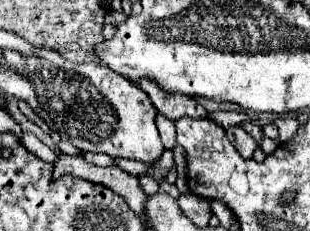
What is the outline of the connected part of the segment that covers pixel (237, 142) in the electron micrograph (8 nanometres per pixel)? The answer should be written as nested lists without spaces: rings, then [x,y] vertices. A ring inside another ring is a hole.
[[[233,125],[233,127],[227,127],[227,137],[235,145],[235,149],[241,153],[243,159],[251,159],[253,157],[253,151],[257,149],[257,141],[247,131],[243,131],[241,127]]]

